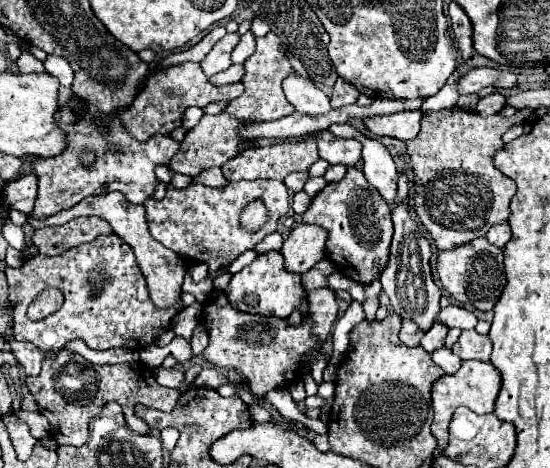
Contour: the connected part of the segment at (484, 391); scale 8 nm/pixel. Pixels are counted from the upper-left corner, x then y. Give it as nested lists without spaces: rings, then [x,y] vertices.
[[[462,361],[462,367],[454,375],[442,375],[432,385],[432,409],[434,409],[434,423],[432,423],[432,435],[438,439],[438,449],[444,449],[448,443],[448,423],[456,407],[464,405],[472,409],[474,413],[492,413],[494,411],[494,399],[500,391],[500,373],[492,363],[482,361]]]

